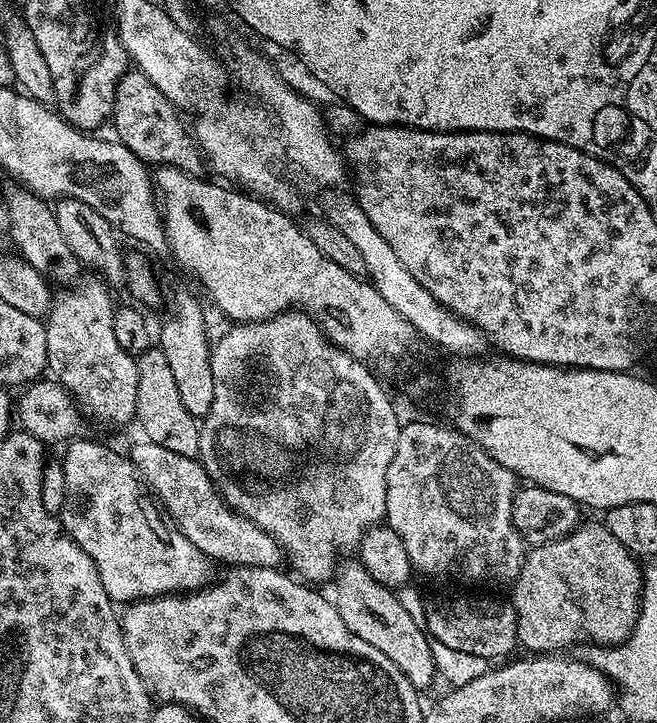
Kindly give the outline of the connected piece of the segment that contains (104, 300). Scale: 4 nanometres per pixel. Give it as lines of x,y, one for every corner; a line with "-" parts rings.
95,283
61,291
61,296
59,293
55,297
52,310
46,317
47,371
51,379
58,381
68,391
76,407
85,417
93,416
94,419
101,420
104,424
124,424
136,415
138,366
136,357
122,350
122,346
118,346
118,338
114,338
116,308
114,303
112,304
111,294
113,293
103,283

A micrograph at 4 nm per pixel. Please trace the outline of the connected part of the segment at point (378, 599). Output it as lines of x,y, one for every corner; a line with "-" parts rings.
353,562
339,569
335,577
336,596
334,603
342,622
346,622
346,630
350,634
358,634
362,642
370,642
374,650
382,650
402,674
416,689
425,690
438,680
434,654
431,653
429,644
430,636
427,631
415,620
409,608
399,601
397,593
393,589
382,586
364,569
364,565

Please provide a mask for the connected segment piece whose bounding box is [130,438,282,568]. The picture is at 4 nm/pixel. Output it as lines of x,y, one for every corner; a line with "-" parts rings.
140,438
133,446
130,459
167,519
182,535
190,538
190,542
194,542
194,546
198,546
209,561
221,560
224,566
246,568
274,568
281,563
280,545
270,534
266,534
266,530
229,508
199,459
174,454
174,450
166,450
166,446
158,446
146,438

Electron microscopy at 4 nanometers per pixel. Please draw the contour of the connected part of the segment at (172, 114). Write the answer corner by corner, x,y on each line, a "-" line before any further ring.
128,70
121,76
120,81
116,84
110,124
111,127
116,127
116,132
114,132
115,139
126,145
139,160
144,161
149,166
167,166
177,168
183,172
199,173
201,171
199,169
200,164
202,168
202,153
197,148
196,141
190,135
186,124
183,124
180,119
182,119
182,116
178,111
177,105
169,102
166,94
162,94
162,90
158,90
158,86
154,86
148,81
146,74

